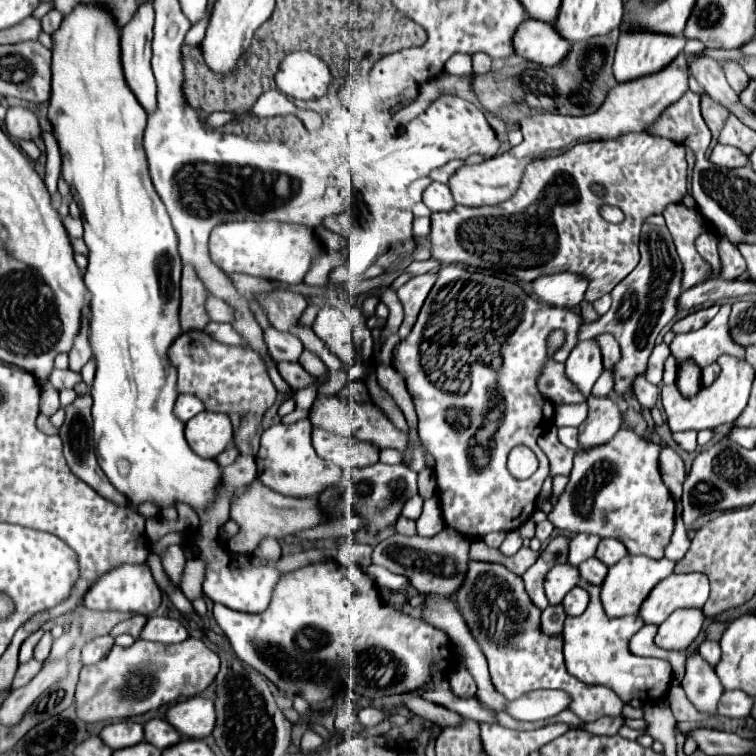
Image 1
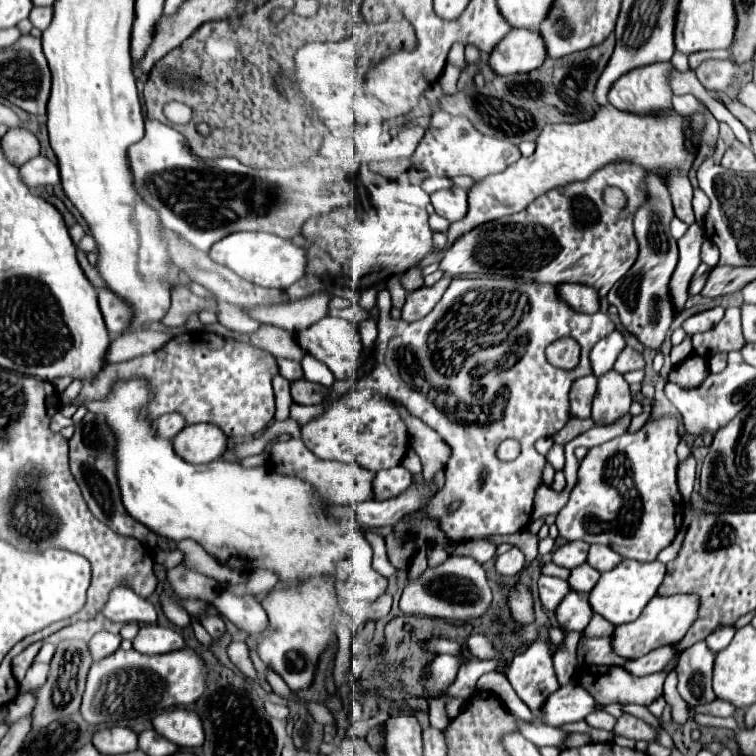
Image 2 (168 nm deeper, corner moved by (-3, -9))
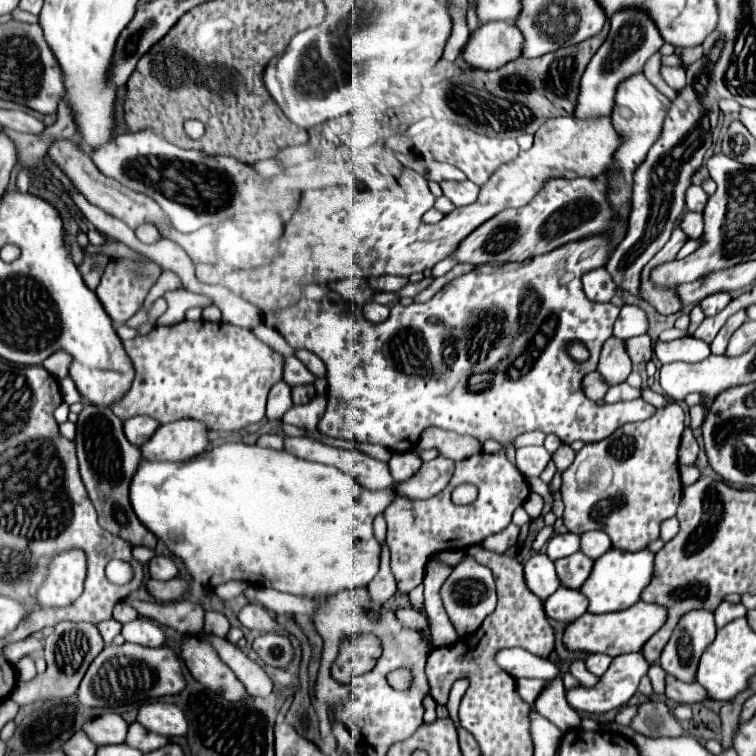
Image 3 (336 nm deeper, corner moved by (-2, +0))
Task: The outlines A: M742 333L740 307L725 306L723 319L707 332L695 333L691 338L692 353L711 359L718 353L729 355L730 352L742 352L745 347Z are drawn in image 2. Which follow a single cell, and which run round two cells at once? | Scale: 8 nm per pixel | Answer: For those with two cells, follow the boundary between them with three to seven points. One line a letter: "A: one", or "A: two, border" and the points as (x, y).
A: one

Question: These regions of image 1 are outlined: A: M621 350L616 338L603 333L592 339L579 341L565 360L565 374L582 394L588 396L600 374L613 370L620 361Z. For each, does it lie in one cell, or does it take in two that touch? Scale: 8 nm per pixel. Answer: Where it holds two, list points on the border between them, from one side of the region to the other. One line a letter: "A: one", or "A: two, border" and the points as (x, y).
A: two, border (595, 337), (601, 353), (602, 366), (605, 369)

